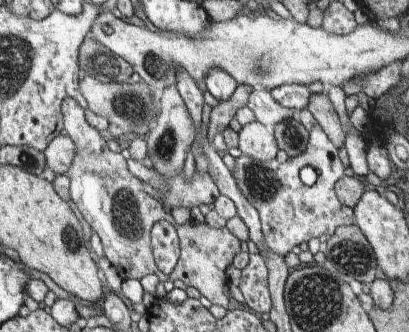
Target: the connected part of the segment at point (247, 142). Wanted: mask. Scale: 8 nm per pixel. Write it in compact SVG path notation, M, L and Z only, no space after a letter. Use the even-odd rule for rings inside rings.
M260 121L245 124L239 131L239 146L243 155L252 159L269 162L274 160L279 150L273 130Z

